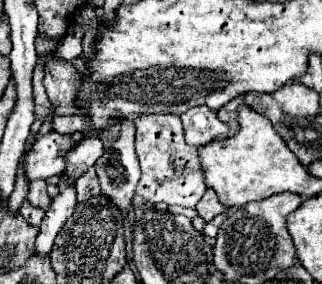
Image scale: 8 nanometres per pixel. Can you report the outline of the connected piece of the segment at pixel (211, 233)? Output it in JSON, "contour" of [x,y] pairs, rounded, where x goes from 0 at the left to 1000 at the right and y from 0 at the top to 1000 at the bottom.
{"contour":[[[705,736],[699,750],[686,750],[686,757],[674,757],[661,778],[649,778],[649,785],[637,792],[637,806],[630,806],[630,827],[643,827],[643,835],[674,835],[680,792],[686,792],[711,757],[717,757],[717,736]]]}

